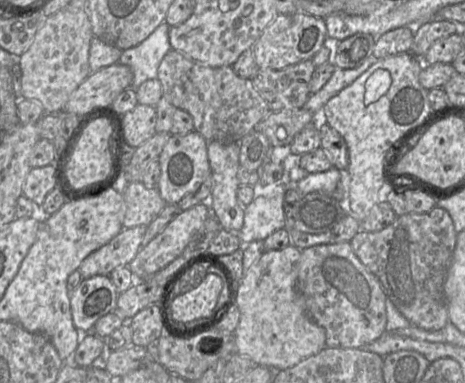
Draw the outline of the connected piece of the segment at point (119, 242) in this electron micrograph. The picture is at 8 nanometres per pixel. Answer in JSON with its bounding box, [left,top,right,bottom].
[77,226,147,279]

